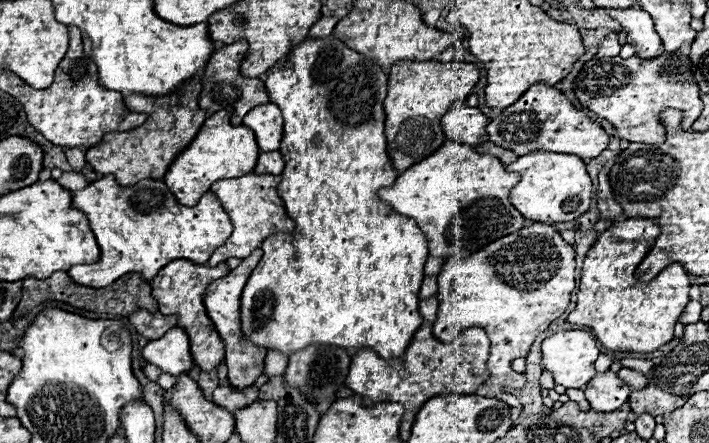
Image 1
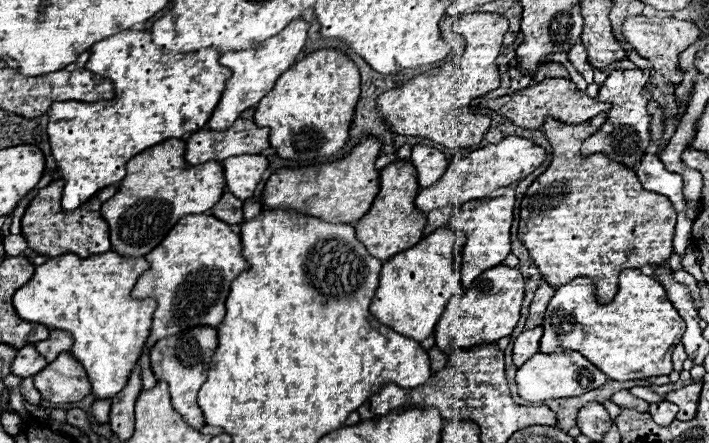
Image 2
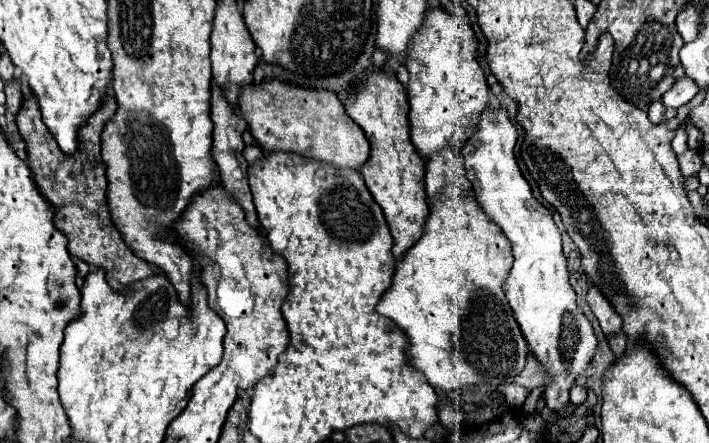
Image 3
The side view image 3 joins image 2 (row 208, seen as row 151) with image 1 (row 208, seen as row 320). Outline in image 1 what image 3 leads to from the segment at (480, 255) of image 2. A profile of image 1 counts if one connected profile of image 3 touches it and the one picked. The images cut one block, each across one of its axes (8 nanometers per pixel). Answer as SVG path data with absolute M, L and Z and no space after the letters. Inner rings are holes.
M530 152L518 156L506 170L520 172L522 180L510 190L510 200L516 210L534 222L570 222L588 212L592 202L592 182L586 170L586 162L574 154L556 152Z

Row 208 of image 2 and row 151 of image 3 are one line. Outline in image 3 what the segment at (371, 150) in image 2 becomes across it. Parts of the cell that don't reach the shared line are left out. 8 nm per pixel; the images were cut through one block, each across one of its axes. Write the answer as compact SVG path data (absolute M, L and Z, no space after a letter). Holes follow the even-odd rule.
M262 80L250 84L250 88L238 96L238 106L254 140L264 152L296 152L330 162L338 168L354 170L360 170L370 156L370 144L362 128L350 120L344 104L332 90L302 88L280 80Z

